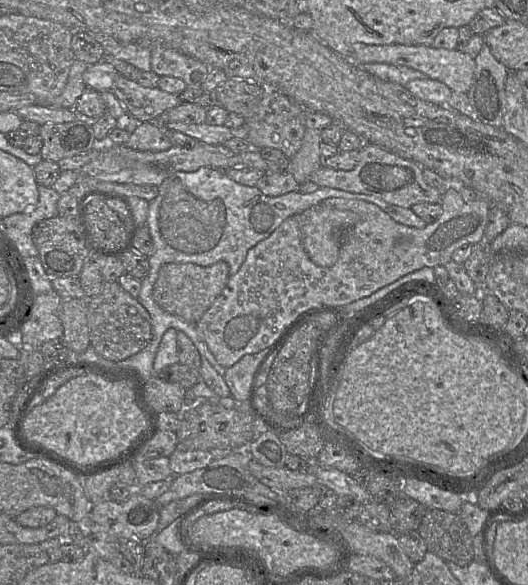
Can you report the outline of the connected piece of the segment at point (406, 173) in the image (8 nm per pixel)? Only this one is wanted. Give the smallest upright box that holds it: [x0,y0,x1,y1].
[310,143,442,208]

